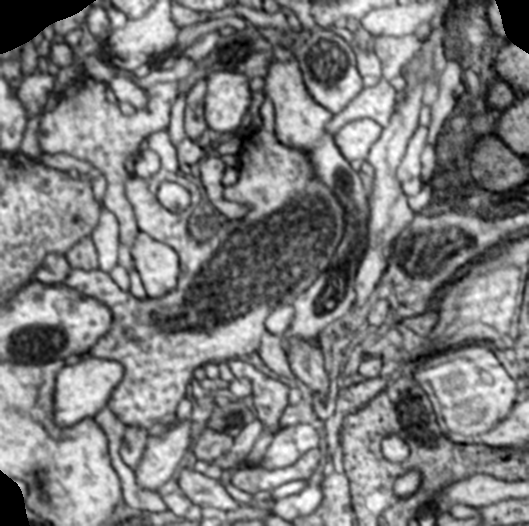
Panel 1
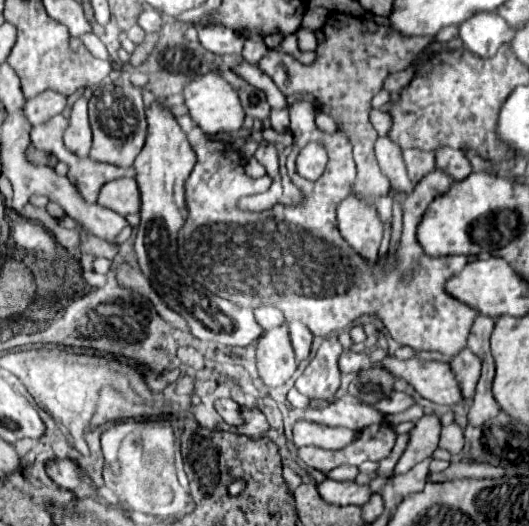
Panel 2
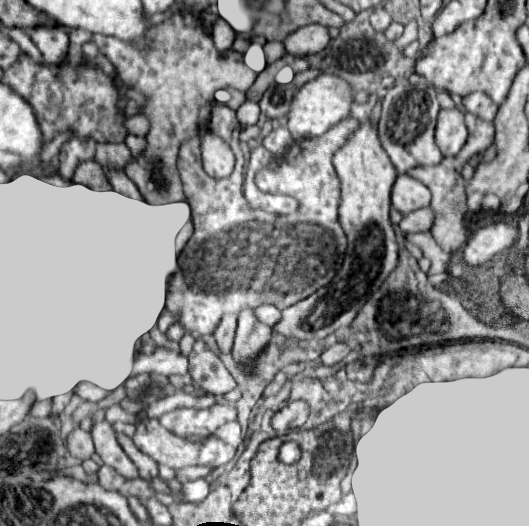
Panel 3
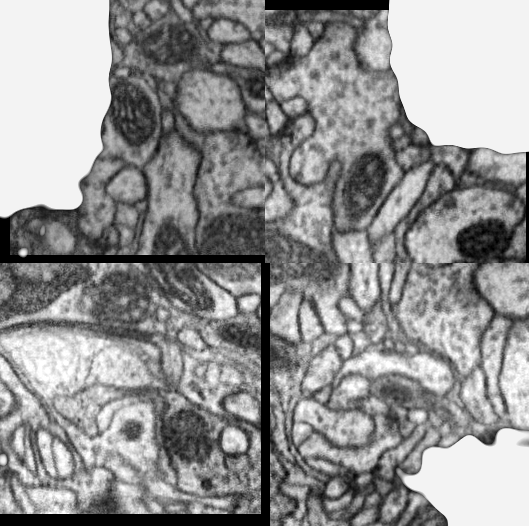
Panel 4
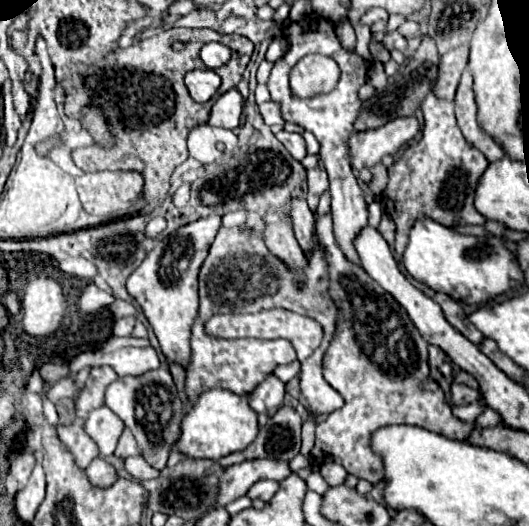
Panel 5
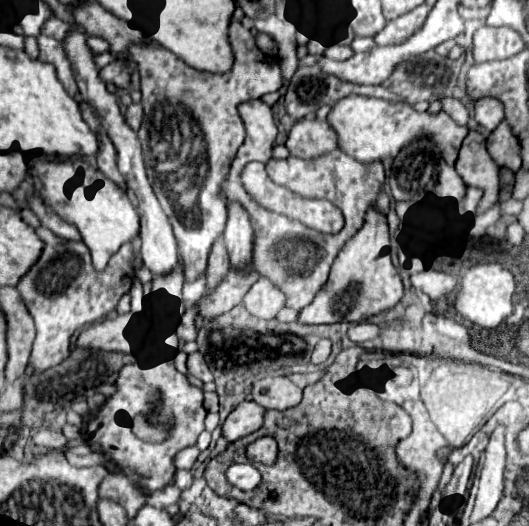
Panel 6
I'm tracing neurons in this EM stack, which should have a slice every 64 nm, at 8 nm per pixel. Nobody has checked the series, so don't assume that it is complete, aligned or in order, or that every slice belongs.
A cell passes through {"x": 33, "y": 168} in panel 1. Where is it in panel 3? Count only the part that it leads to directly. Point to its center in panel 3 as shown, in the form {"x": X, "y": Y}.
{"x": 81, "y": 98}

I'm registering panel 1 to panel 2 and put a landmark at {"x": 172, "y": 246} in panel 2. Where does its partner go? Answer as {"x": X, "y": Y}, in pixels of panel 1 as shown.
{"x": 337, "y": 205}

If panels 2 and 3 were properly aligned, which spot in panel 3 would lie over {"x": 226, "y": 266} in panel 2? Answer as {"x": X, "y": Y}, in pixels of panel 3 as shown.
{"x": 302, "y": 266}

